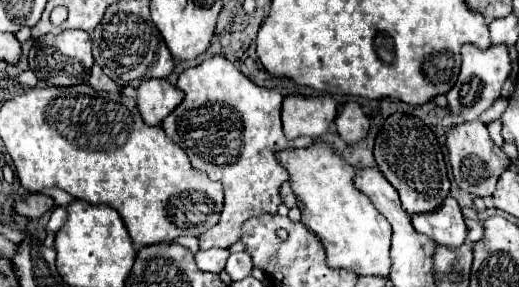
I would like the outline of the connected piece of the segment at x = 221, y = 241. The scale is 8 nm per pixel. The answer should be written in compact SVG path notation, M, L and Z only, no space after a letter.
M212 56L202 64L184 70L178 76L176 86L186 94L182 104L166 116L162 122L164 132L188 154L196 170L206 172L212 180L220 180L224 186L224 210L218 226L210 228L200 236L200 248L230 248L242 236L242 224L252 216L276 214L280 200L280 186L288 180L288 172L278 164L272 146L290 146L290 140L282 132L280 122L270 122L270 108L282 106L282 94L274 88L260 88L246 78L230 60L224 56Z

